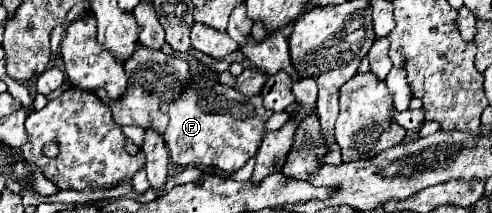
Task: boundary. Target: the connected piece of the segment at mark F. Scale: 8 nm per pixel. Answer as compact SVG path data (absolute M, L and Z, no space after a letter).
M183 55L191 69L191 83L183 89L181 97L167 105L169 125L165 129L165 143L171 161L177 165L213 167L221 171L239 171L259 149L265 121L273 111L263 107L259 95L245 97L239 91L221 85L217 75L201 65L193 55Z

